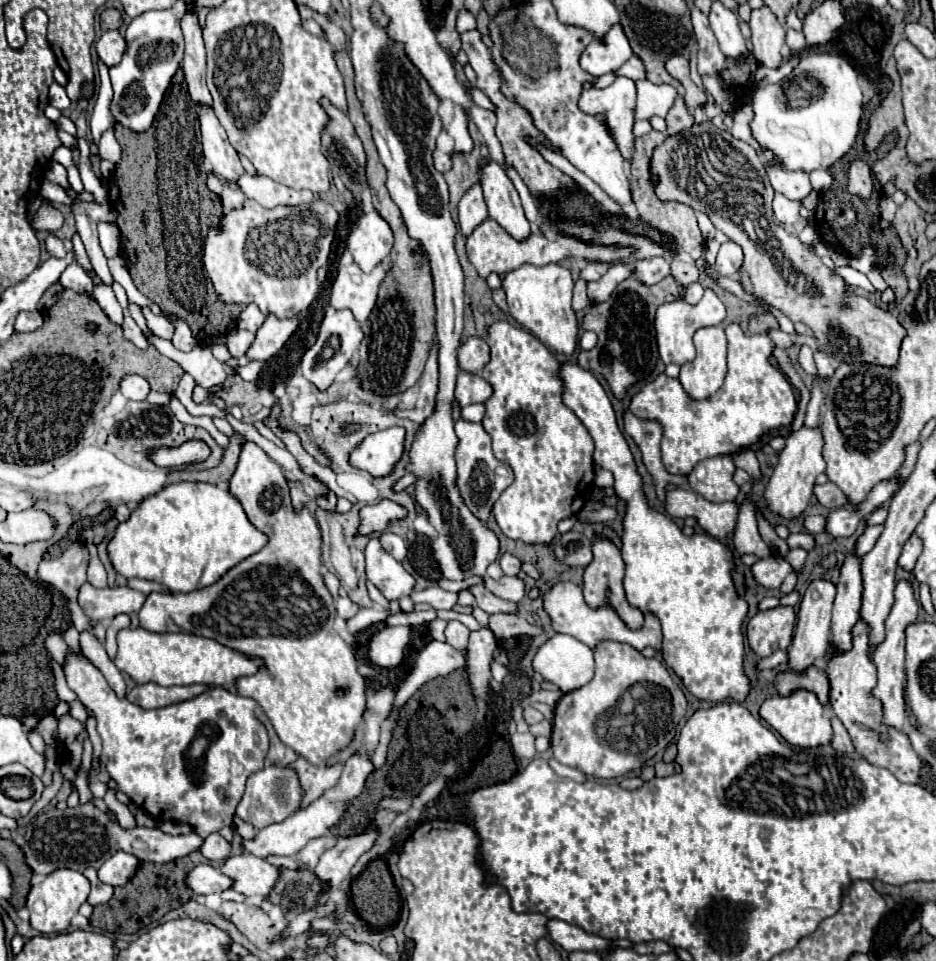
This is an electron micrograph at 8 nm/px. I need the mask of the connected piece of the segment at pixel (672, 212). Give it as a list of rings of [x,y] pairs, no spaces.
[[[634,139],[634,149],[632,149],[632,159],[630,159],[630,187],[632,187],[632,201],[640,213],[640,217],[650,223],[654,229],[662,231],[662,233],[670,233],[676,243],[692,257],[698,259],[704,251],[704,239],[700,235],[698,223],[696,223],[696,215],[688,205],[682,203],[674,203],[674,201],[660,201],[656,197],[656,193],[652,191],[652,183],[650,183],[650,171],[648,171],[648,163],[650,163],[650,155],[652,155],[652,147],[648,147],[648,139]]]

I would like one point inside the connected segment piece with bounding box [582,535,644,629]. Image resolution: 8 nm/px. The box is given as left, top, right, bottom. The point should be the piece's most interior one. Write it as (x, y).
(606, 571)

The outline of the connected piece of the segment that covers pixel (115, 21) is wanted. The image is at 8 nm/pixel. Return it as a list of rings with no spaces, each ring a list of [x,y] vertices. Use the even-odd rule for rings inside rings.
[[[114,7],[102,11],[102,15],[100,15],[100,27],[102,27],[102,31],[118,29],[120,25],[122,25],[122,17],[120,17],[120,13]]]

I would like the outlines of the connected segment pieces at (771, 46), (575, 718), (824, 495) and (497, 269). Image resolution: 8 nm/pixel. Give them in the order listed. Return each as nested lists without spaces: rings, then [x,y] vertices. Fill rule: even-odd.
[[[768,5],[760,9],[752,9],[750,15],[750,31],[752,31],[752,53],[766,67],[780,67],[782,61],[782,45],[784,45],[784,25],[768,11]]]
[[[604,639],[594,649],[596,675],[590,683],[580,689],[566,693],[558,703],[568,703],[568,709],[556,709],[552,723],[552,753],[554,757],[588,777],[612,779],[622,777],[628,771],[642,767],[658,751],[664,751],[676,737],[676,727],[686,715],[686,697],[674,683],[668,669],[656,657],[644,657],[638,649],[628,643],[616,643]]]
[[[826,481],[824,485],[816,485],[814,487],[814,495],[816,495],[818,503],[828,507],[828,509],[838,509],[838,507],[846,505],[844,493],[832,481]]]
[[[486,219],[466,239],[466,253],[468,253],[470,263],[476,267],[478,275],[482,279],[486,279],[490,273],[504,273],[504,271],[516,269],[524,263],[546,265],[546,263],[564,261],[568,257],[584,259],[584,261],[590,261],[590,263],[600,263],[600,261],[610,263],[610,261],[618,261],[618,259],[624,259],[624,257],[632,255],[634,249],[628,247],[628,245],[602,245],[602,243],[594,243],[594,241],[584,241],[584,239],[578,239],[574,235],[564,235],[564,233],[556,233],[554,239],[548,239],[542,231],[530,233],[528,239],[516,241],[494,219]]]

